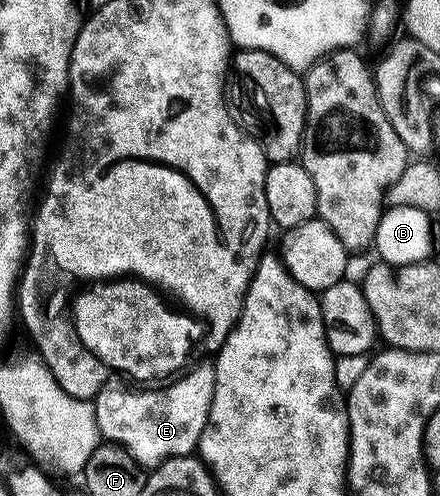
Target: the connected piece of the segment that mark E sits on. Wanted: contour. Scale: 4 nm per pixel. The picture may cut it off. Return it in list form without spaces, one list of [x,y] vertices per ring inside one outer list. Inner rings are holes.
[[[207,362],[186,372],[175,378],[180,380],[167,382],[172,384],[164,388],[148,387],[151,388],[148,392],[113,386],[102,388],[93,399],[100,437],[126,448],[144,466],[158,465],[173,456],[192,455],[199,447],[199,439],[209,418],[215,389],[215,366]]]

